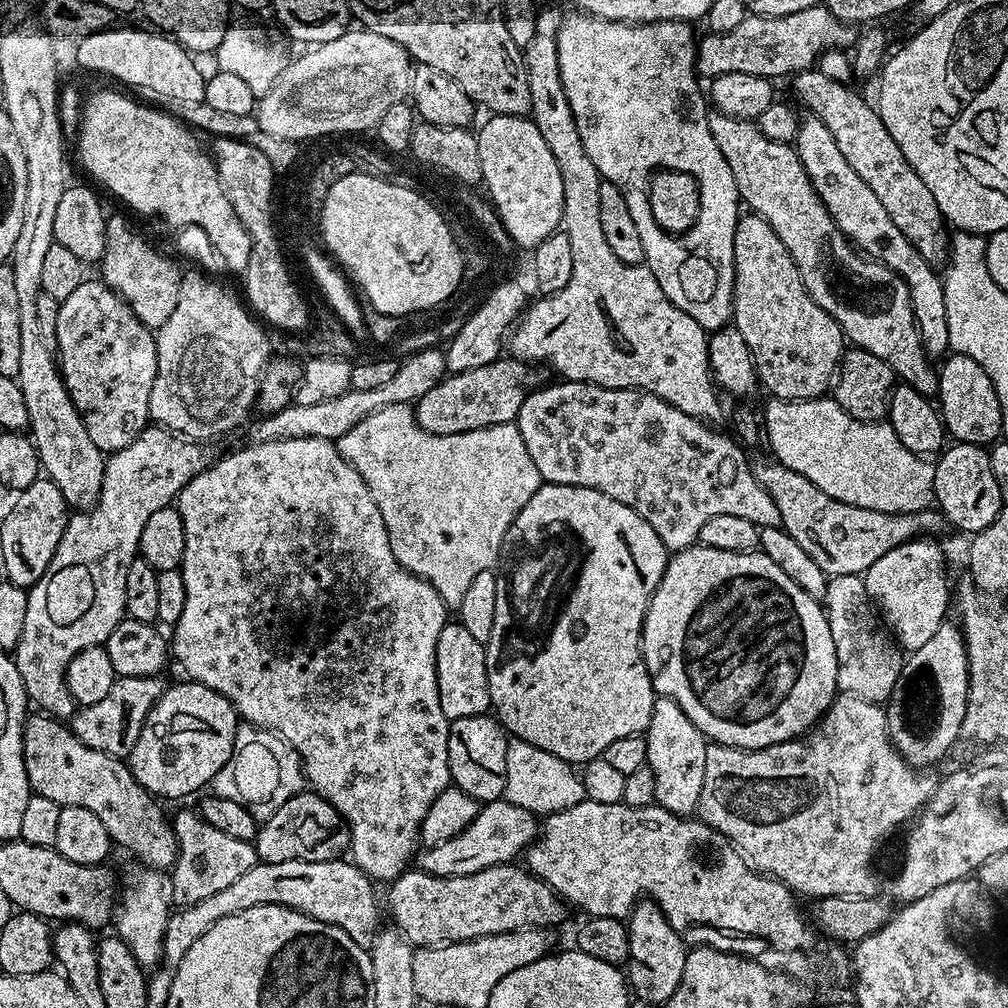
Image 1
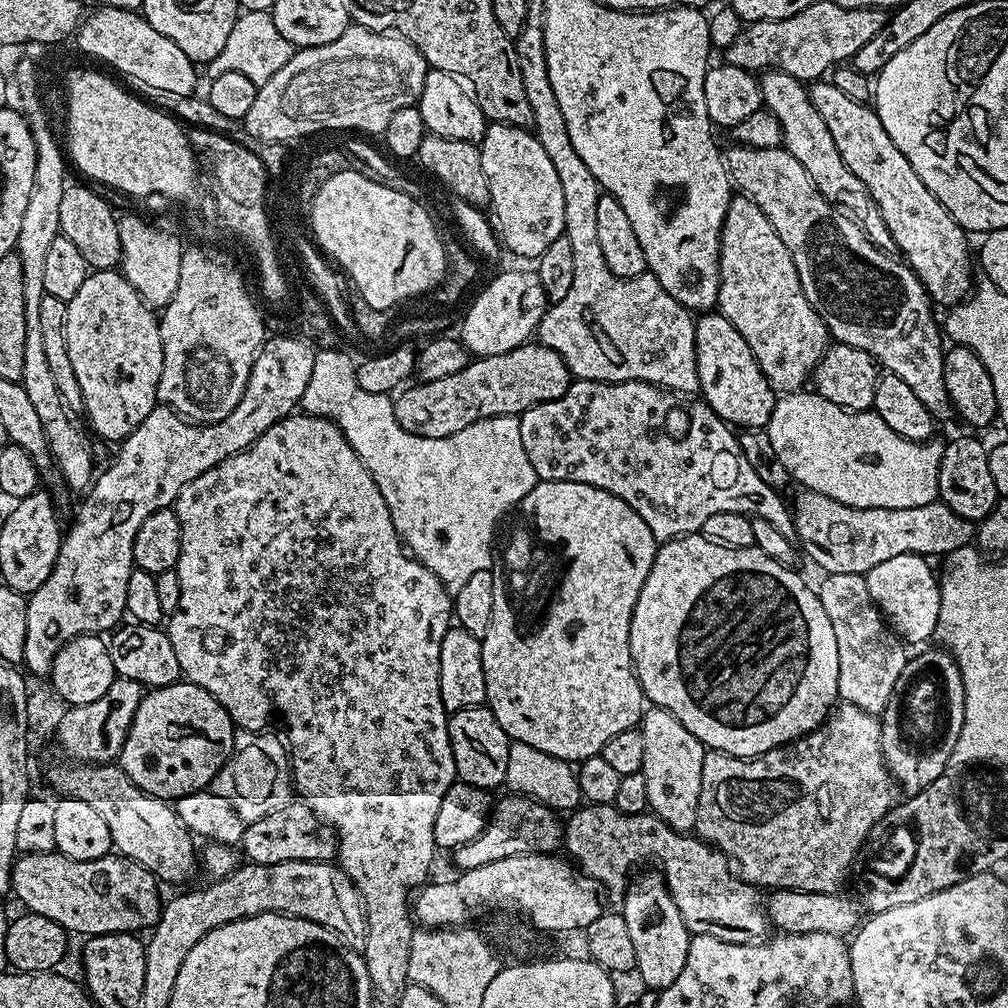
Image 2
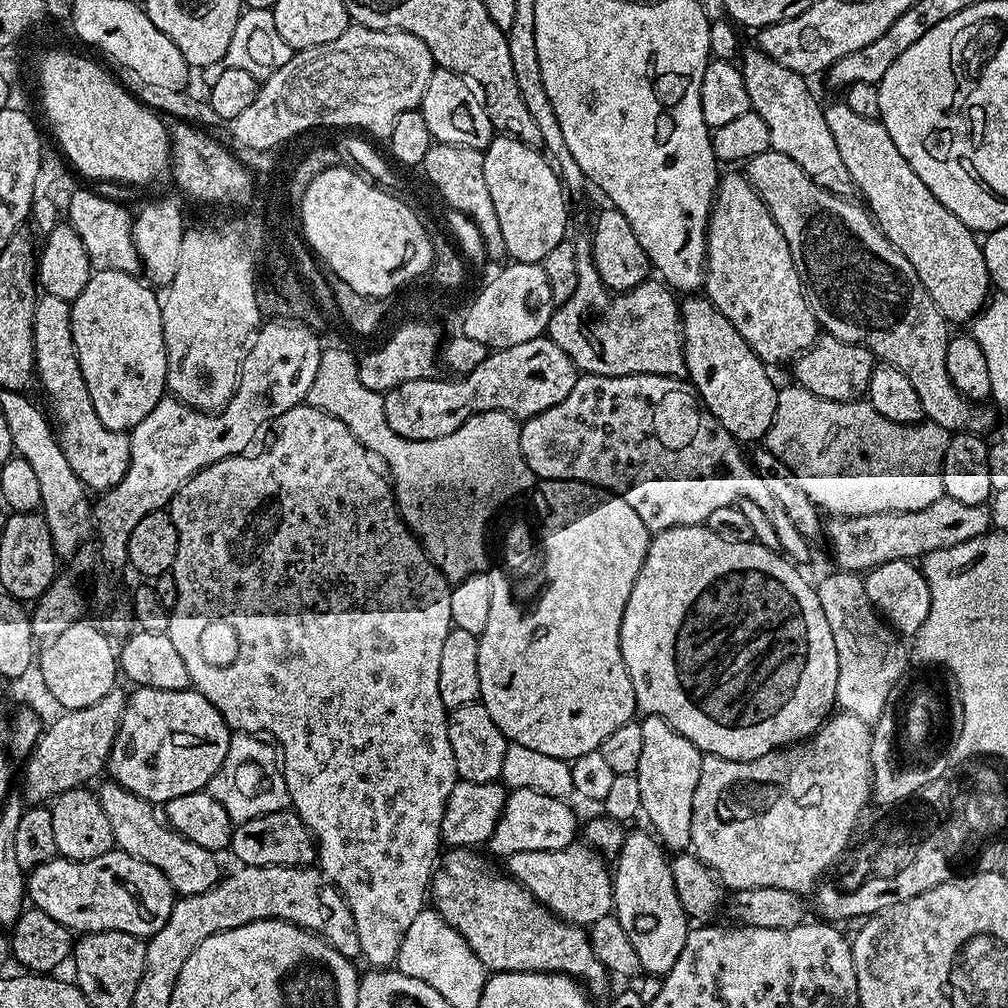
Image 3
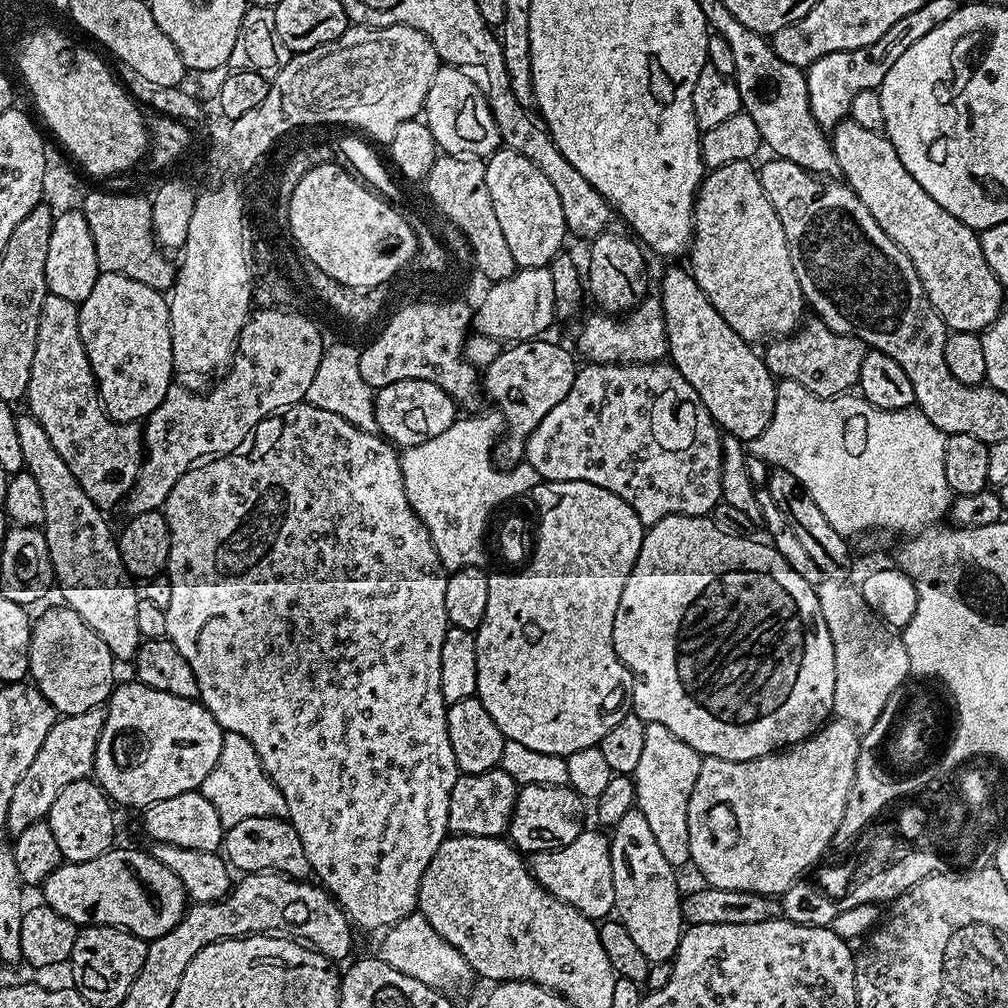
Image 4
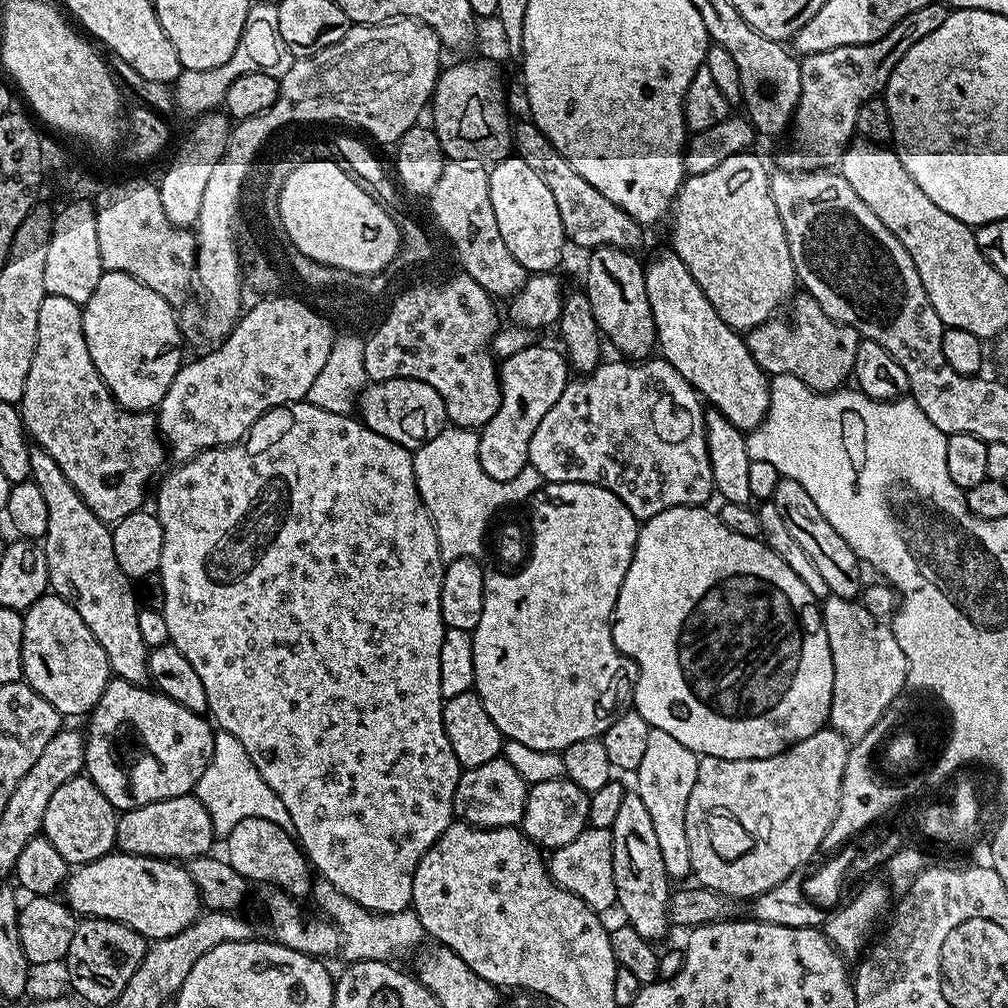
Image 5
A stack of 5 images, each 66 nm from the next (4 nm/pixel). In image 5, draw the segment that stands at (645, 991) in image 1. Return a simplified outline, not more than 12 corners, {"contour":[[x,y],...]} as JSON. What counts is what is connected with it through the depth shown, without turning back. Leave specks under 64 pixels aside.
{"contour":[[642,798],[614,817],[614,886],[626,924],[670,929],[670,877]]}

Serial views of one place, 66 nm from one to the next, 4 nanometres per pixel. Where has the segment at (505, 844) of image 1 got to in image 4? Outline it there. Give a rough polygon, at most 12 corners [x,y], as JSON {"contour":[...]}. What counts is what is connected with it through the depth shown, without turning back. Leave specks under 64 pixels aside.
{"contour":[[523,785],[507,839],[522,854],[570,846],[585,797]]}

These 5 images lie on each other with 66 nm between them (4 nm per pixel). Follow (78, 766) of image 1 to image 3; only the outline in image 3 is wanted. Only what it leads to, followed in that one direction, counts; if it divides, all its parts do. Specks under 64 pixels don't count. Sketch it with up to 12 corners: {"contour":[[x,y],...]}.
{"contour":[[121,784],[98,788],[119,851],[180,896],[220,882],[215,853],[168,827]]}

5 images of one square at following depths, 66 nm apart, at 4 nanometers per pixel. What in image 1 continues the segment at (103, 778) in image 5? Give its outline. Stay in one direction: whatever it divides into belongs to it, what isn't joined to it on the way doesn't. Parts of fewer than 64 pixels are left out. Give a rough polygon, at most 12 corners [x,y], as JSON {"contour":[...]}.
{"contour":[[165,687],[126,758],[157,798],[207,789],[226,766],[235,706]]}

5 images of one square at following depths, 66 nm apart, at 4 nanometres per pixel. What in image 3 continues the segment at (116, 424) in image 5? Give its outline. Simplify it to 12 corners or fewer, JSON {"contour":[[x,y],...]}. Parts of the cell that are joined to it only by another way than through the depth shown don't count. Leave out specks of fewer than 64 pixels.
{"contour":[[34,306],[38,380],[85,488],[130,466],[128,432],[102,426],[74,346],[72,306]]}

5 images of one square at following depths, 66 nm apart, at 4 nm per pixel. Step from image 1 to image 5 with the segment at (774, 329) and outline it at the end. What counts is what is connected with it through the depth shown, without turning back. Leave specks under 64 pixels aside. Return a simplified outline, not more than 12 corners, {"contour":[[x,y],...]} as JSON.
{"contour":[[752,150],[688,176],[671,250],[723,322],[798,288],[770,168]]}

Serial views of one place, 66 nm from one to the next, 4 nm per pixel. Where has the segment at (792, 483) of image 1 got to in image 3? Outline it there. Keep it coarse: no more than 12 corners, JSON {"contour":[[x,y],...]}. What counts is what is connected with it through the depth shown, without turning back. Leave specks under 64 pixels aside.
{"contour":[[943,495],[913,512],[829,519],[837,569],[987,536],[988,504]]}

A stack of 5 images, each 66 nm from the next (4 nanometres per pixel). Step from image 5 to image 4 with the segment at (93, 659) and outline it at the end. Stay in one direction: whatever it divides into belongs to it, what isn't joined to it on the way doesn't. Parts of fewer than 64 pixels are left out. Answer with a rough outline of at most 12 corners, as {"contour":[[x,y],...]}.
{"contour":[[73,608],[35,617],[28,674],[73,716],[112,695],[106,642]]}

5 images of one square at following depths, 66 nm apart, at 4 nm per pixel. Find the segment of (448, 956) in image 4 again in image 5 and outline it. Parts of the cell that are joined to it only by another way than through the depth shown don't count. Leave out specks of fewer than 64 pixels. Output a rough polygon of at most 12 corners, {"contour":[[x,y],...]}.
{"contour":[[321,876],[310,896],[345,963],[388,962],[426,938],[411,908],[370,912]]}

